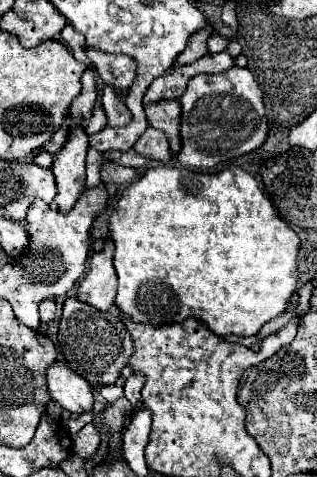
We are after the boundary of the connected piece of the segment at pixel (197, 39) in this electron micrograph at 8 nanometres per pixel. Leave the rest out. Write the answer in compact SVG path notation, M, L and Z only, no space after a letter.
M208 26L206 30L200 30L200 32L198 32L198 36L190 36L186 50L176 58L174 66L190 64L190 62L194 62L194 60L202 58L204 54L208 54L208 50L206 50L206 40L208 40L208 36L210 36L210 34L212 34L212 28Z

